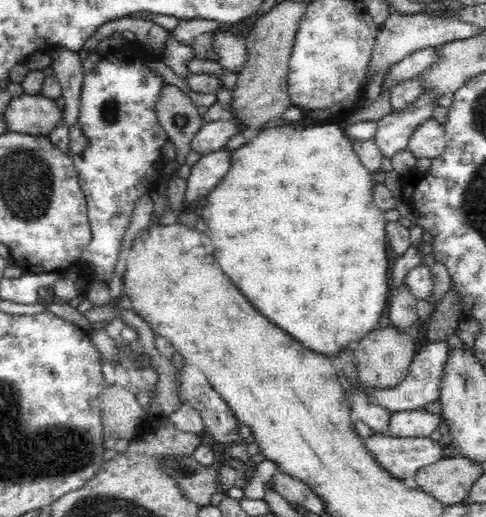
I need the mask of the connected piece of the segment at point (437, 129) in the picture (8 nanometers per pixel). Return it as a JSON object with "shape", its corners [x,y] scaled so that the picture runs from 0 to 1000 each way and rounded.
{"shape":[[[891,226],[864,240],[837,273],[837,290],[860,306],[897,306],[918,286],[916,244]]]}

